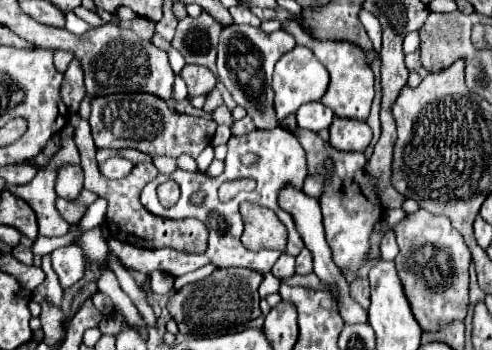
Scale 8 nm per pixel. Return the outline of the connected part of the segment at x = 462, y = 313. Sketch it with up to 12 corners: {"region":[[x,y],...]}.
{"region":[[444,215],[394,227],[396,271],[422,331],[464,321],[468,247],[438,255]]}

